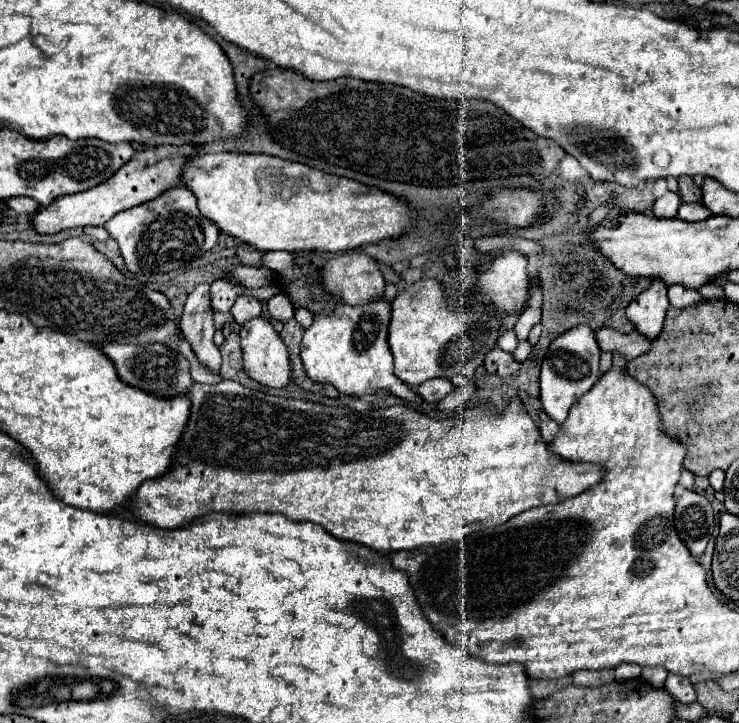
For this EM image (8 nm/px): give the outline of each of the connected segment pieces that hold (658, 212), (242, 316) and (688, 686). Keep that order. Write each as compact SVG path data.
M667 190L661 198L655 200L651 212L653 212L653 216L657 216L657 218L675 218L679 204L681 204L681 198L679 198L675 192Z
M239 296L231 308L231 316L233 316L233 322L243 326L249 318L257 318L261 316L261 302L253 296Z
M669 674L667 676L667 682L665 682L665 690L675 698L679 700L681 704L693 704L697 700L697 694L695 694L695 688L693 684L689 682L687 676L677 676L677 674Z

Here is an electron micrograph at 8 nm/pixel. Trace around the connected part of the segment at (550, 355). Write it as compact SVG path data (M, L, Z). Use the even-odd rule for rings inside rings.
M587 324L575 326L555 338L545 354L543 366L541 366L541 404L543 410L557 422L563 424L569 408L593 388L593 384L599 378L599 344L595 340L593 330Z

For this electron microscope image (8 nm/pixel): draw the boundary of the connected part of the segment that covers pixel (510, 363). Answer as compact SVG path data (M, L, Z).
M493 348L487 358L485 358L485 368L493 374L499 374L499 376L509 376L509 374L515 374L521 364L513 360L513 356L509 352L503 352L499 348Z

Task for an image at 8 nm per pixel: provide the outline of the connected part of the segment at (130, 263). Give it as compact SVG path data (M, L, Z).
M185 186L169 188L157 200L115 214L105 228L117 240L121 256L133 274L165 274L205 256L217 242L219 230L201 216L193 192Z

